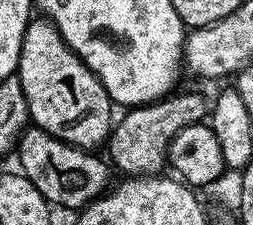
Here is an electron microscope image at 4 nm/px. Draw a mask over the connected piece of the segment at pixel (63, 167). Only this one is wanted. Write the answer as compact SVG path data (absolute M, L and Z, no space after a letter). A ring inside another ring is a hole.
M30 125L18 138L16 156L20 166L20 174L28 177L36 189L55 208L75 207L81 209L88 206L93 199L105 195L111 186L110 171L112 167L105 158L102 159L93 150L77 147L71 143L52 137L52 133L44 133L44 129Z

